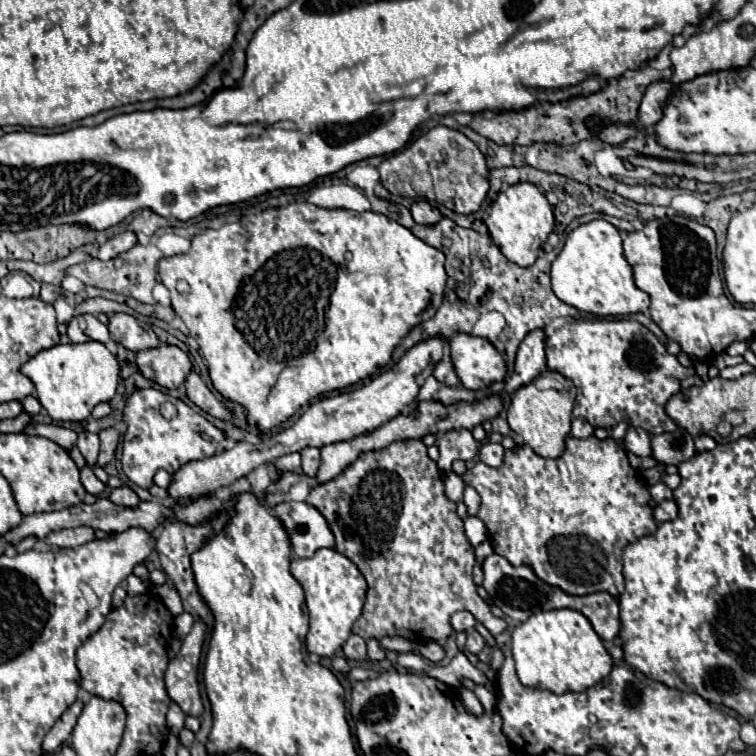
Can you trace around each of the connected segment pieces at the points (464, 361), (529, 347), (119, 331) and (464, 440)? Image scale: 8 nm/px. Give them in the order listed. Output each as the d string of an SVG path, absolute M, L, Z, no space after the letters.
M456 333L450 339L450 355L466 389L488 389L492 383L504 381L506 363L488 339Z
M542 329L528 333L528 337L520 343L520 349L516 355L516 369L510 375L510 379L506 381L502 391L512 393L512 391L516 391L516 387L520 387L520 383L532 383L532 379L536 379L536 375L540 375L540 371L546 371L544 339L546 337L544 337Z
M116 313L110 317L108 321L108 329L110 335L116 343L124 345L130 351L142 351L142 349L154 349L160 345L156 333L152 331L152 327L144 321L138 321L132 315L126 313Z
M464 429L448 431L448 433L440 435L436 445L440 449L440 459L436 461L436 465L442 475L452 471L454 459L472 459L478 453L476 439L472 437L470 431L464 431Z

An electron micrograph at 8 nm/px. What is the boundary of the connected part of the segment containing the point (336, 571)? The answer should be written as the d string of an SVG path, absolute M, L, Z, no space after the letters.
M320 549L308 559L292 559L290 573L304 589L310 631L306 635L306 649L320 657L332 657L352 633L352 623L360 617L366 599L366 581L358 567L336 549Z

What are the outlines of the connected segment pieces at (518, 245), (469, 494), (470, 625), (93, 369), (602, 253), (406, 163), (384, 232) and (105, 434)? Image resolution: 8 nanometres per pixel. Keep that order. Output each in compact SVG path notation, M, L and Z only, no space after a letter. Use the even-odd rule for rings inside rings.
M516 183L508 185L498 193L498 199L492 203L490 215L486 217L486 227L492 237L492 241L500 247L500 251L516 265L530 267L536 261L536 253L532 251L534 239L540 239L542 243L548 239L548 235L554 229L554 213L552 205L546 201L544 193L538 191L532 183Z
M466 487L464 489L464 505L468 507L468 515L476 515L478 513L478 507L480 507L480 495L474 491L474 489L470 489L470 487Z
M458 611L458 613L454 613L454 615L452 615L450 623L452 623L454 631L458 631L458 633L460 633L460 631L470 631L470 629L474 629L476 619L474 619L474 615L472 615L472 613L468 613L468 611Z
M96 341L82 345L54 345L40 351L22 365L22 373L32 379L38 391L38 401L56 421L84 421L98 403L110 401L118 387L120 367L116 357Z
M604 219L582 223L568 233L566 243L550 269L554 295L592 315L600 317L624 317L632 313L648 313L650 297L636 287L630 263L622 253L622 239L614 225Z
M442 125L420 135L402 151L396 151L390 157L386 157L380 163L378 171L380 183L392 195L428 199L464 215L480 209L490 187L490 171L486 167L486 157L480 153L480 149L464 133Z
M290 203L286 207L268 208L268 211L250 215L242 221L226 223L220 229L206 229L192 239L192 247L188 253L176 255L172 259L168 259L168 257L160 259L158 275L160 275L160 281L164 283L164 287L170 291L172 309L186 323L190 335L198 341L200 351L202 351L204 359L208 361L208 371L210 371L210 379L212 379L214 389L218 393L222 393L222 397L240 403L246 409L248 425L268 429L268 434L276 425L284 423L290 415L294 415L302 405L310 403L312 399L330 393L330 391L336 391L336 389L350 387L350 385L362 381L364 377L370 377L372 373L376 373L384 365L388 365L392 351L408 335L408 331L414 325L418 325L420 321L424 321L426 317L432 317L436 313L436 309L440 307L440 301L442 301L444 287L446 287L444 253L426 245L418 237L414 237L412 231L408 231L406 227L402 227L396 221L392 221L380 213L374 213L374 211L358 213L358 211L348 211L348 209L320 209L312 203ZM176 279L184 279L190 285L190 291L178 293Z
M104 429L98 433L98 437L100 437L100 455L98 455L96 465L104 467L110 459L114 459L114 453L118 447L118 431L116 429Z

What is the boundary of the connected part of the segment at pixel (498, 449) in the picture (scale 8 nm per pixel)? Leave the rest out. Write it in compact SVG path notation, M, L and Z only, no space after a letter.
M484 443L480 447L480 461L490 467L500 467L504 463L504 447L500 443Z

